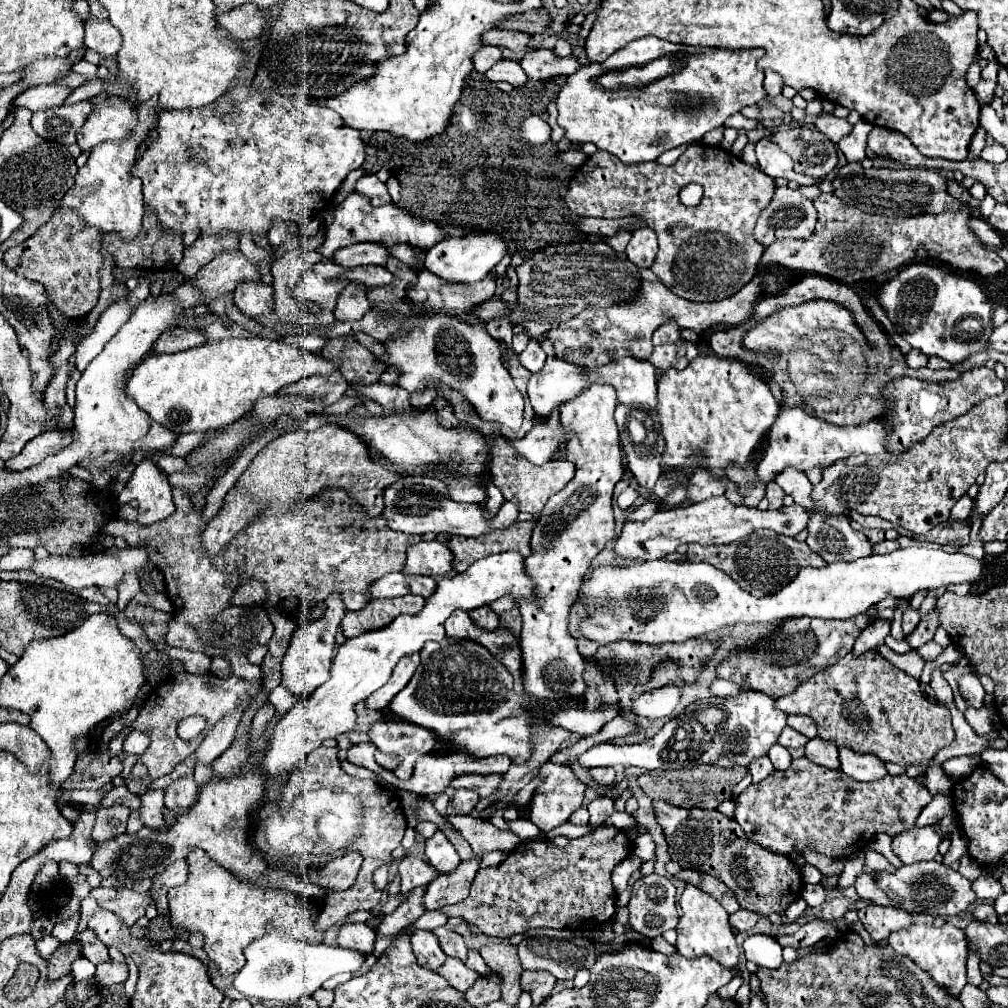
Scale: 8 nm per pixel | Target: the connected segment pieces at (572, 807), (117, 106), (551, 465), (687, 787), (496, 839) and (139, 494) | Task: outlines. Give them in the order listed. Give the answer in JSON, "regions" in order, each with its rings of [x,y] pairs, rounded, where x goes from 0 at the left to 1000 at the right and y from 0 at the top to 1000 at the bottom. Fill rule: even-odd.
{"regions":[[[[543,755],[543,757],[539,757],[539,759],[535,761],[535,769],[539,771],[539,777],[529,785],[529,797],[527,797],[525,813],[527,813],[537,824],[545,826],[547,822],[559,818],[559,816],[564,813],[564,809],[578,799],[582,779],[572,773],[572,769],[568,767],[568,763],[566,763],[564,759],[551,759],[551,757],[547,757],[547,755]]],[[[104,96],[98,102],[90,98],[92,112],[84,124],[76,130],[76,144],[82,152],[88,152],[94,144],[108,138],[124,138],[136,124],[134,106],[122,96]]],[[[487,426],[487,432],[485,432],[483,436],[485,436],[485,441],[487,441],[487,443],[485,443],[485,453],[487,453],[485,471],[487,471],[487,477],[497,485],[499,493],[503,493],[503,495],[513,495],[513,497],[515,497],[515,505],[527,509],[531,515],[537,511],[537,505],[541,503],[543,495],[545,495],[549,489],[557,487],[557,485],[568,475],[570,463],[568,463],[566,457],[545,457],[545,459],[533,463],[533,461],[527,461],[521,453],[517,453],[503,438],[495,438],[495,441],[489,443],[489,438],[499,436],[493,428]],[[489,445],[493,445],[493,451],[495,451],[495,453],[489,451]]],[[[691,759],[686,763],[676,765],[642,765],[634,771],[636,783],[648,793],[648,795],[660,795],[670,801],[678,803],[711,803],[713,797],[719,793],[725,793],[725,783],[737,773],[739,769],[725,769],[725,761],[711,761],[711,759]]],[[[447,809],[445,813],[457,824],[461,834],[465,834],[469,846],[473,848],[481,848],[491,842],[507,844],[515,836],[513,828],[509,828],[507,824],[497,824],[483,813],[467,809]]],[[[140,457],[136,461],[134,469],[124,479],[116,495],[138,497],[138,503],[136,503],[138,511],[136,511],[136,517],[132,519],[140,523],[160,519],[174,509],[174,499],[170,495],[170,481],[166,479],[166,473],[150,457]]]]}

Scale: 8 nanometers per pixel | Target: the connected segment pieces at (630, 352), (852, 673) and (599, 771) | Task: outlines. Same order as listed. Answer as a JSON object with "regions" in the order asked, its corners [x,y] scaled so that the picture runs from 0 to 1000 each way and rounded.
{"regions":[[[[747,275],[745,281],[741,281],[733,291],[729,291],[723,297],[707,299],[707,301],[686,301],[686,299],[676,297],[670,291],[666,291],[654,279],[650,279],[650,281],[638,279],[634,297],[630,297],[628,301],[602,305],[602,309],[594,309],[594,305],[582,305],[570,316],[564,316],[563,320],[549,324],[549,328],[545,328],[543,334],[551,342],[553,356],[559,356],[559,358],[564,358],[564,360],[576,362],[576,364],[598,364],[616,354],[642,356],[644,354],[642,350],[648,348],[646,330],[656,320],[670,316],[674,320],[674,324],[688,326],[689,330],[695,330],[711,320],[729,324],[745,313],[747,299],[753,295],[753,291],[755,291],[755,277]]],[[[862,644],[856,650],[840,648],[826,662],[820,662],[795,678],[791,686],[777,689],[771,693],[771,701],[779,707],[787,709],[803,709],[813,719],[814,733],[826,733],[830,741],[844,739],[848,745],[868,747],[874,755],[884,755],[890,759],[920,759],[922,753],[936,741],[947,735],[947,723],[943,719],[943,707],[938,699],[922,695],[914,686],[914,678],[890,664],[884,656],[880,656],[870,644]]],[[[592,761],[584,763],[584,769],[594,779],[606,779],[610,775],[610,763],[608,761]]]]}

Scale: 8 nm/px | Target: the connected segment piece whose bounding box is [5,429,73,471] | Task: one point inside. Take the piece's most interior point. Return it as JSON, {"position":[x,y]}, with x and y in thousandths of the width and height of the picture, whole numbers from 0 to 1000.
{"position":[37,445]}

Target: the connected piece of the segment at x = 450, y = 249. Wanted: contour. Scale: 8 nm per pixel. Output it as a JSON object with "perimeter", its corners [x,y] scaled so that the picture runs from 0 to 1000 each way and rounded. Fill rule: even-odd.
{"perimeter":[[[467,229],[467,233],[463,231],[459,235],[445,235],[428,245],[428,249],[422,251],[420,263],[422,267],[432,269],[432,273],[436,273],[445,281],[469,281],[479,277],[497,259],[501,251],[503,243],[499,233],[489,229]]]}

